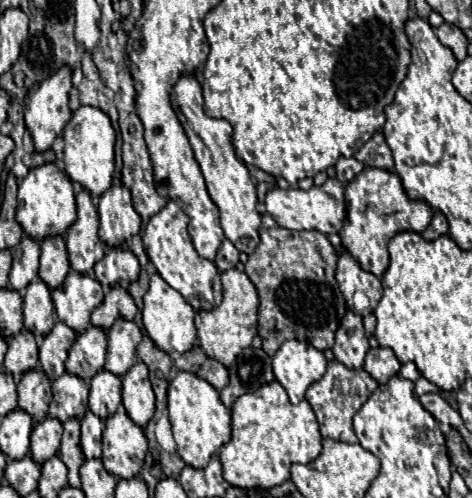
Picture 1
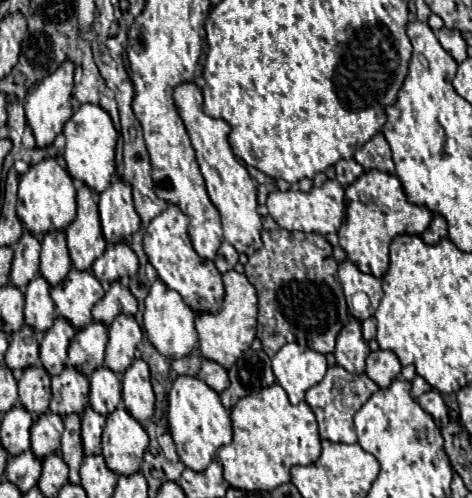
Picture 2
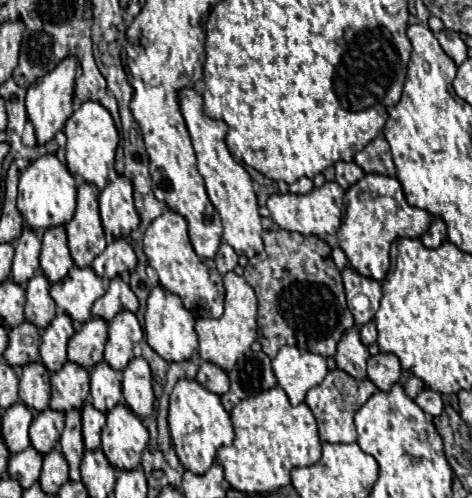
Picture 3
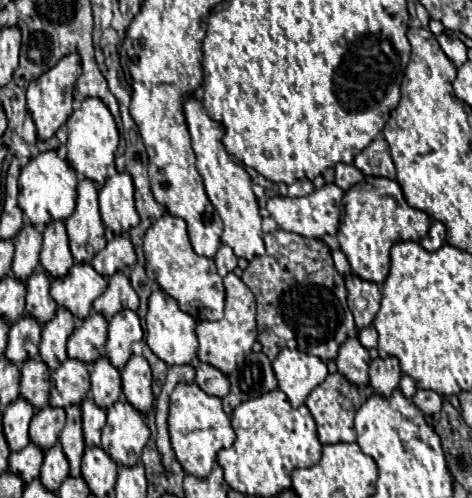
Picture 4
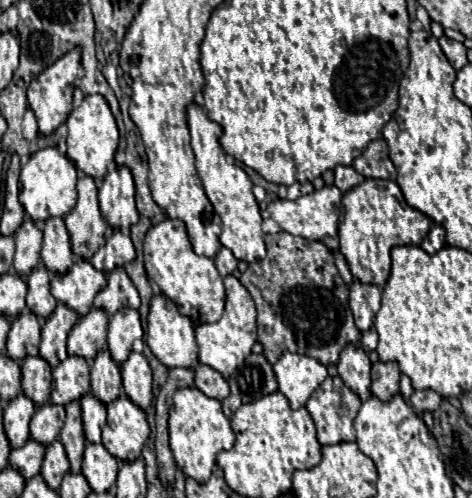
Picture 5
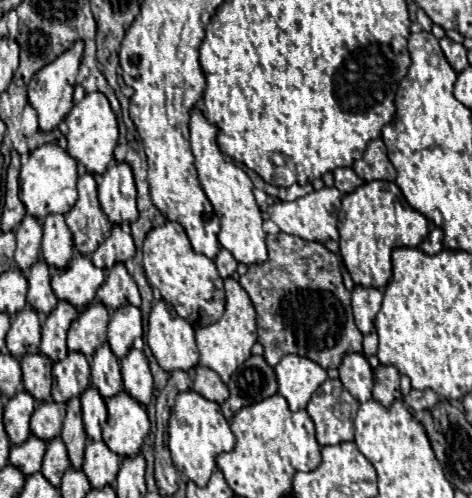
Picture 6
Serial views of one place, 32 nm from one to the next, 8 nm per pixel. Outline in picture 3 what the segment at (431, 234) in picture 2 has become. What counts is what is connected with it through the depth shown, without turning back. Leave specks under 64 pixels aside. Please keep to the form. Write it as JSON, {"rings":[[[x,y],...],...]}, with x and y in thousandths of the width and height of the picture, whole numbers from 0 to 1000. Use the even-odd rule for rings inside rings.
{"rings":[[[919,438],[915,450],[911,450],[911,458],[903,462],[903,470],[890,482],[907,498],[928,498],[945,482],[945,450],[941,450],[941,442]]]}

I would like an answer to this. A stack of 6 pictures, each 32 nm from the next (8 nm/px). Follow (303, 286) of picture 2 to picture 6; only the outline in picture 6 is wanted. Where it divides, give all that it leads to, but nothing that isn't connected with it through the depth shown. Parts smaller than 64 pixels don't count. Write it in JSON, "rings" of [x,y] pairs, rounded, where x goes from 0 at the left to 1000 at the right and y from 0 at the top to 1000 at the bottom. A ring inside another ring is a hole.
{"rings":[[[593,466],[593,470],[581,470],[581,474],[564,474],[564,494],[568,494],[568,522],[559,526],[559,530],[534,530],[534,534],[525,534],[525,546],[517,550],[517,554],[508,554],[508,570],[513,570],[513,578],[530,590],[530,598],[534,598],[534,610],[538,610],[538,618],[542,618],[542,627],[547,627],[547,687],[559,695],[559,719],[564,719],[564,727],[572,731],[572,735],[585,735],[589,727],[593,727],[593,719],[606,711],[606,707],[614,707],[614,711],[636,711],[636,715],[648,715],[648,719],[657,719],[657,723],[665,723],[669,731],[678,731],[682,739],[716,739],[720,735],[720,727],[725,727],[725,715],[733,711],[733,707],[767,707],[767,671],[763,671],[763,663],[754,659],[754,651],[750,651],[750,639],[746,639],[746,618],[742,618],[742,586],[733,582],[733,574],[729,574],[729,566],[725,566],[725,550],[720,550],[720,538],[716,538],[716,514],[712,510],[703,510],[686,490],[678,490],[678,486],[653,486],[653,482],[640,482],[640,478],[631,478],[631,474],[614,474],[614,470],[602,470],[602,466]]]}

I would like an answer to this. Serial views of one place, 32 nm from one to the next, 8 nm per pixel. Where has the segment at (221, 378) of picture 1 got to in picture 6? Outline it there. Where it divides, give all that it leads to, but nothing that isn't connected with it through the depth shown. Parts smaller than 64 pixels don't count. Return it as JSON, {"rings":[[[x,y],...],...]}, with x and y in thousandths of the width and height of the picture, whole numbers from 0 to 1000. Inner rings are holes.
{"rings":[[[432,735],[411,739],[407,783],[424,787],[432,799],[453,803],[462,811],[470,811],[483,799],[483,775],[466,763],[466,755],[458,755],[458,747],[449,747],[445,739],[432,739]]]}

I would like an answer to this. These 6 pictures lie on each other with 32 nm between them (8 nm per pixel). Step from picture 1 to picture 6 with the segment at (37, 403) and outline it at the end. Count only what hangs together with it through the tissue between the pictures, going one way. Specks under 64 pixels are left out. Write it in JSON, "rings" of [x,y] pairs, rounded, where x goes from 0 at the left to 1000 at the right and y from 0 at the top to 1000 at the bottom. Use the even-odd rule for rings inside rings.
{"rings":[[[55,711],[42,723],[51,783],[76,803],[93,807],[110,783],[110,727],[89,711]]]}

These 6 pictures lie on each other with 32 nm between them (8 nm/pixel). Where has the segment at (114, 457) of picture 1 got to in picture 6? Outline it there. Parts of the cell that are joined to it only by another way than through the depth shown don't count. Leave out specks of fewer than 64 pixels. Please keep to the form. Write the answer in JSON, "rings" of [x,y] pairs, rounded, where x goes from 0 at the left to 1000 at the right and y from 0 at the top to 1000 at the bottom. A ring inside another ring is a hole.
{"rings":[[[254,787],[225,807],[229,847],[220,851],[220,892],[258,920],[297,912],[301,888],[318,867],[309,819],[292,811],[275,791]]]}

